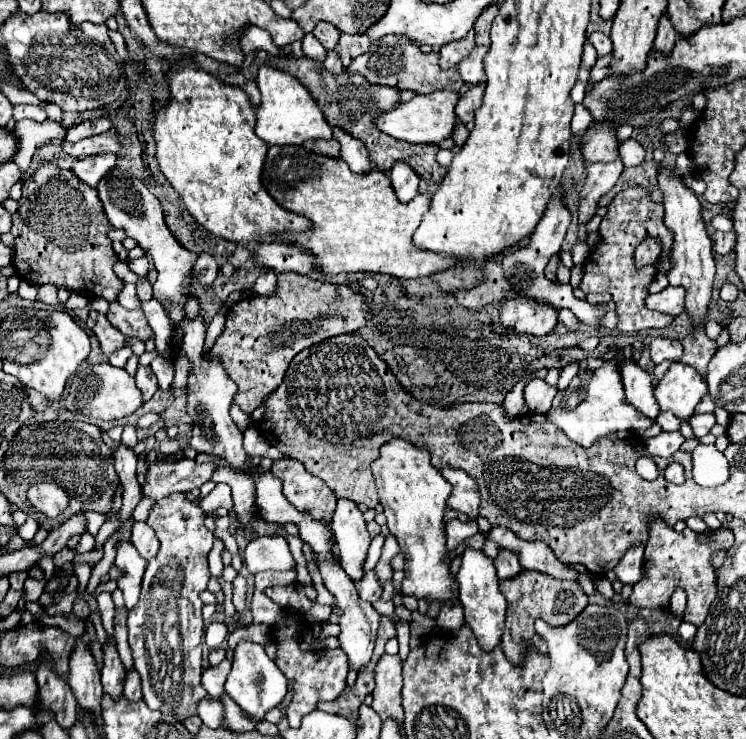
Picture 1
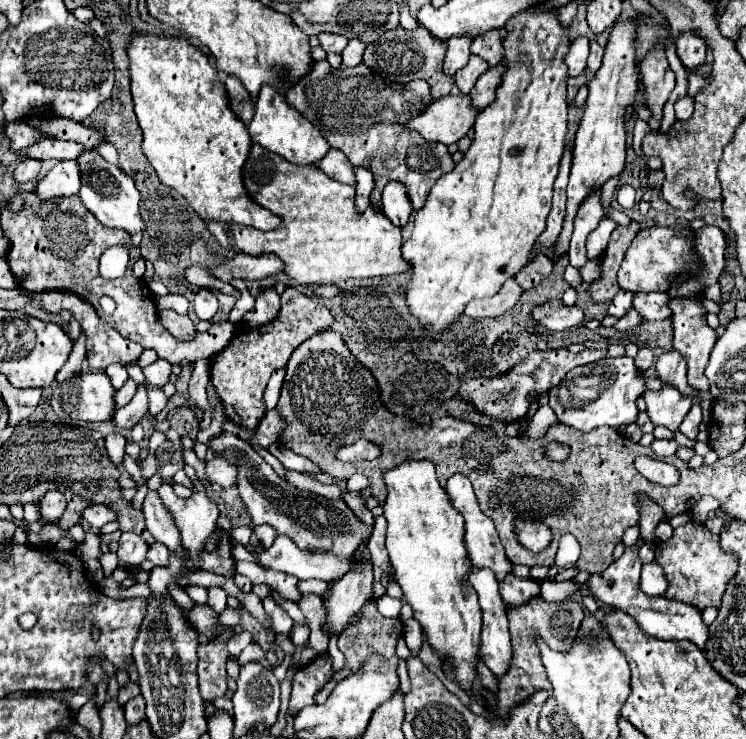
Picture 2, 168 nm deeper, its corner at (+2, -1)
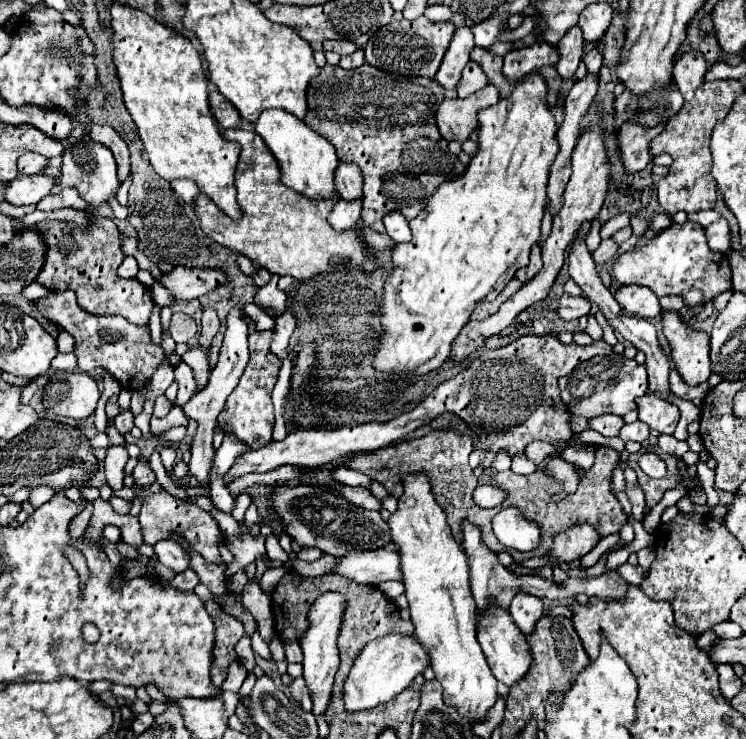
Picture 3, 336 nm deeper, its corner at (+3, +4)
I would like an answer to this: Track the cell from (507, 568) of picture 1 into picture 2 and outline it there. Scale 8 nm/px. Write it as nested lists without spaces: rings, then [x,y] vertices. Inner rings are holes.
[[[512,573],[500,583],[500,595],[506,603],[506,607],[520,607],[528,603],[530,599],[540,597],[540,585],[534,579],[520,579],[514,577]]]

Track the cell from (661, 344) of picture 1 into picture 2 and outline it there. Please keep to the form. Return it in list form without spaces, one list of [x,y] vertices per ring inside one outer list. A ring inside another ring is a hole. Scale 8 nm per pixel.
[[[674,349],[668,351],[668,353],[662,353],[656,361],[656,375],[666,383],[666,385],[672,385],[674,389],[678,389],[682,395],[688,395],[688,397],[698,397],[702,401],[706,399],[712,399],[710,393],[706,391],[698,391],[698,393],[692,393],[688,381],[686,381],[686,361],[680,357],[680,353],[676,353]]]

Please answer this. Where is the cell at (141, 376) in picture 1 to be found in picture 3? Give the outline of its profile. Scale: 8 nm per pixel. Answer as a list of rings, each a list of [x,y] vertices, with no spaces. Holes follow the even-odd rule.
[[[119,412],[119,416],[113,418],[113,424],[115,424],[117,430],[125,436],[125,434],[133,428],[133,414],[131,414],[131,412]]]

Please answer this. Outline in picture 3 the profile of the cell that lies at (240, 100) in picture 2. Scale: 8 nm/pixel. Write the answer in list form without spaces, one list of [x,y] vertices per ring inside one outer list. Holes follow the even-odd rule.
[[[209,84],[209,102],[221,128],[237,128],[241,124],[241,116],[235,112],[235,106],[213,84]]]

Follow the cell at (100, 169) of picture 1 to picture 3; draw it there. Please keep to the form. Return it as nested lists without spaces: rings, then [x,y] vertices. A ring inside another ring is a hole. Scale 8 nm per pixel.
[[[33,174],[33,176],[17,176],[9,182],[5,200],[11,204],[37,204],[41,198],[49,196],[49,192],[55,188],[55,178],[49,174]]]

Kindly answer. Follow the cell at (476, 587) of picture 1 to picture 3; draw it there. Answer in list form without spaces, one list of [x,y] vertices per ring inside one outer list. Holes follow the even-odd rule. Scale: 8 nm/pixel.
[[[489,600],[489,606],[479,614],[477,618],[479,622],[479,632],[477,632],[477,638],[481,642],[481,648],[483,648],[483,654],[491,666],[491,672],[493,676],[511,686],[515,684],[517,680],[521,680],[525,676],[525,672],[529,670],[529,664],[531,664],[531,654],[529,654],[529,648],[527,648],[527,642],[525,642],[525,636],[521,634],[521,630],[515,626],[515,622],[511,620],[509,612],[507,610],[501,610],[497,608],[497,604],[493,600]]]

